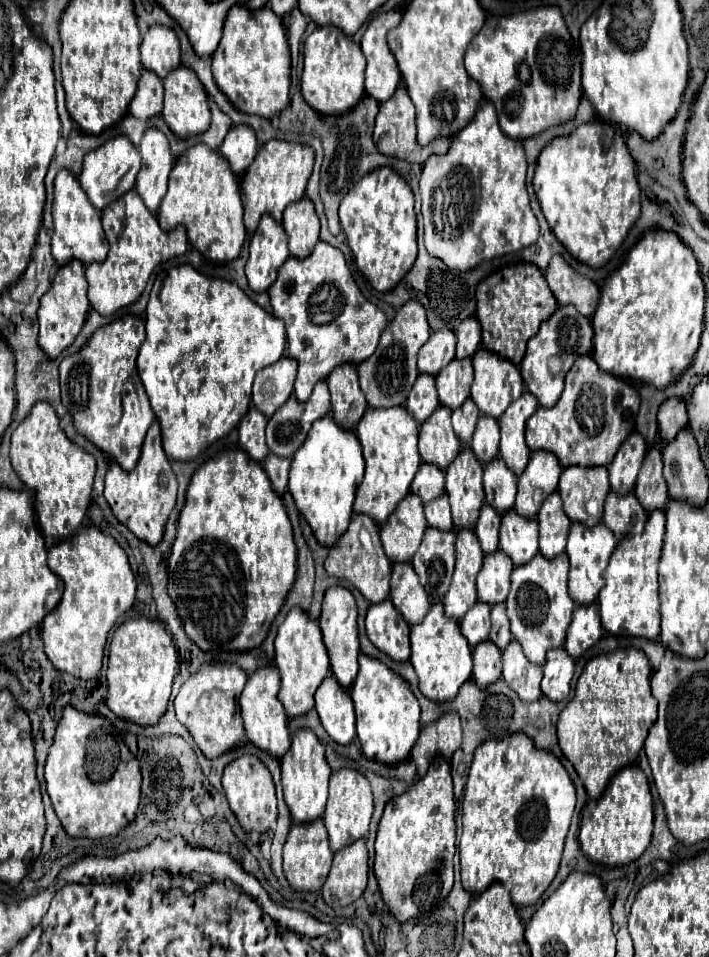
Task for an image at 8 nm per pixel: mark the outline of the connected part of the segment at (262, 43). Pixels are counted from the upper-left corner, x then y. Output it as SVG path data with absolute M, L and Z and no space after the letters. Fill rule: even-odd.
M233 6L225 18L223 38L213 52L213 78L229 102L247 114L273 118L289 104L291 54L283 22L269 6L249 10Z

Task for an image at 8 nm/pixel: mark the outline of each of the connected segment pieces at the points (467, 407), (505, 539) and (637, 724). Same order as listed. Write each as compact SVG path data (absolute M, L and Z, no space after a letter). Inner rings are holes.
M467 398L457 410L453 410L453 430L457 434L457 438L463 442L463 444L469 444L473 432L475 432L475 426L477 426L477 420L479 420L479 408L475 406L475 402L471 398Z
M513 508L501 514L501 532L499 548L515 562L529 562L539 552L537 542L537 520L519 516Z
M627 648L627 654L621 650L617 654L601 654L587 662L587 666L583 668L583 672L577 680L575 696L559 714L559 722L557 722L559 746L565 754L565 758L577 770L579 778L583 780L589 798L599 798L603 794L609 778L617 770L621 770L621 766L633 764L637 760L637 754L643 748L647 730L657 718L657 700L651 694L649 680L651 680L651 666L649 666L649 660L643 654L643 650Z

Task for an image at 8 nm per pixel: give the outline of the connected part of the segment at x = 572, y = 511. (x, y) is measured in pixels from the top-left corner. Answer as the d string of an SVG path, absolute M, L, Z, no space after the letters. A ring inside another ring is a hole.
M567 466L559 478L559 494L571 522L595 526L601 522L605 496L611 492L605 466Z

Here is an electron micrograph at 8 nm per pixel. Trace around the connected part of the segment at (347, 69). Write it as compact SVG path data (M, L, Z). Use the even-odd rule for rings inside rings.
M321 26L305 40L301 94L313 110L321 114L345 114L345 110L349 110L349 106L359 102L365 94L363 72L365 56L361 46L337 26Z

